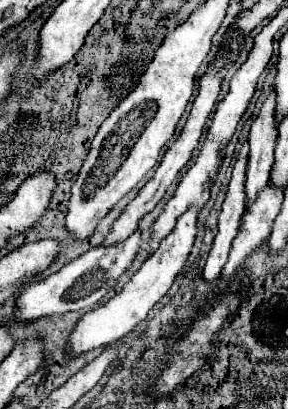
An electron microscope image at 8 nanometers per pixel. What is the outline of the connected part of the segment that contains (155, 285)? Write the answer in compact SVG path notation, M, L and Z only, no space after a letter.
M191 205L175 223L173 231L159 243L159 249L143 263L143 267L131 277L131 281L123 287L121 293L117 293L115 297L111 297L105 305L87 311L75 325L75 331L69 339L69 347L67 347L67 357L75 357L81 355L89 349L95 347L103 347L123 335L127 335L135 325L139 325L147 313L161 301L161 297L167 295L167 291L171 289L175 277L181 273L181 269L187 263L187 257L193 249L195 237L197 237L197 217L199 217L199 207Z

